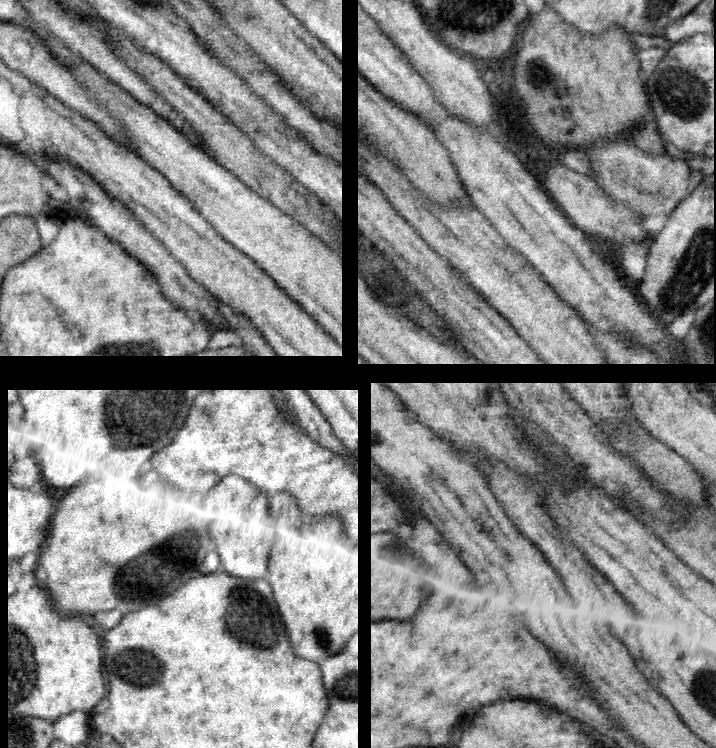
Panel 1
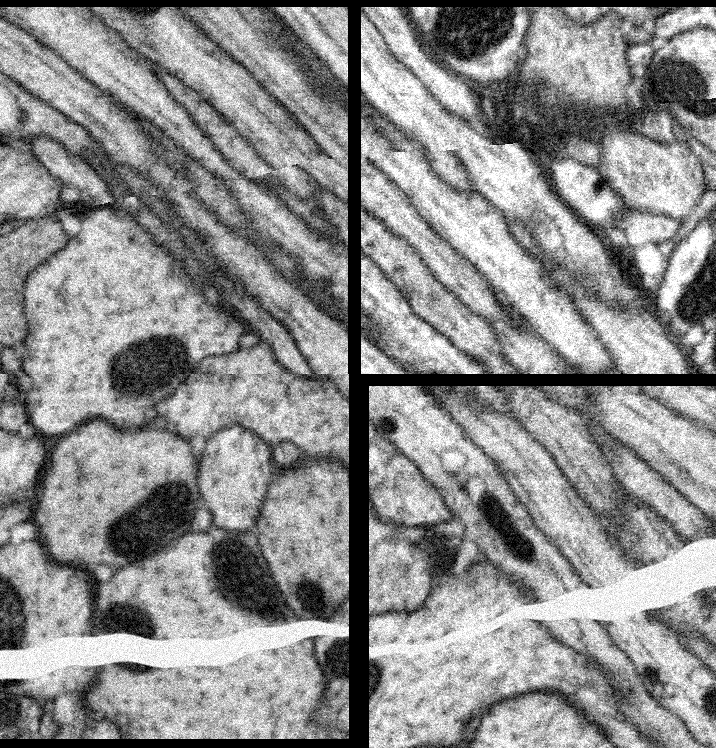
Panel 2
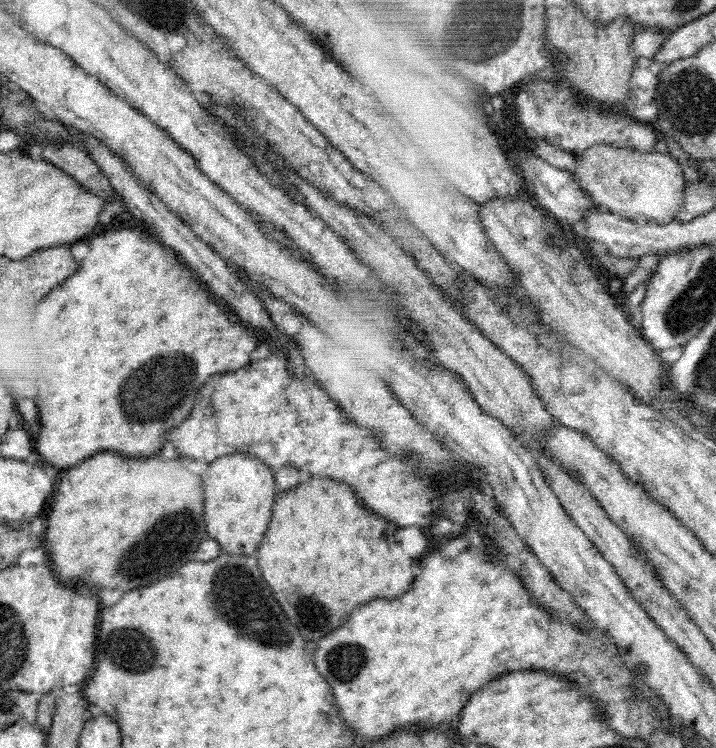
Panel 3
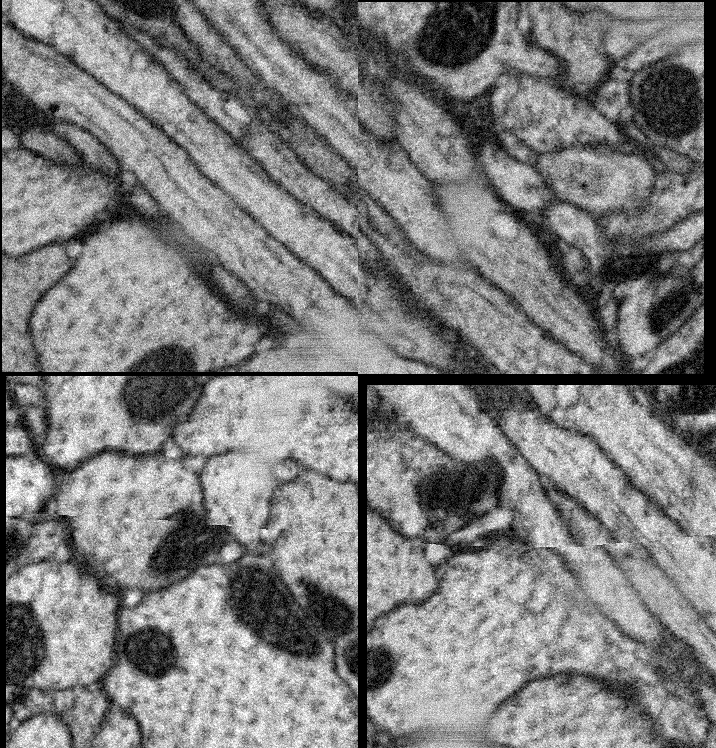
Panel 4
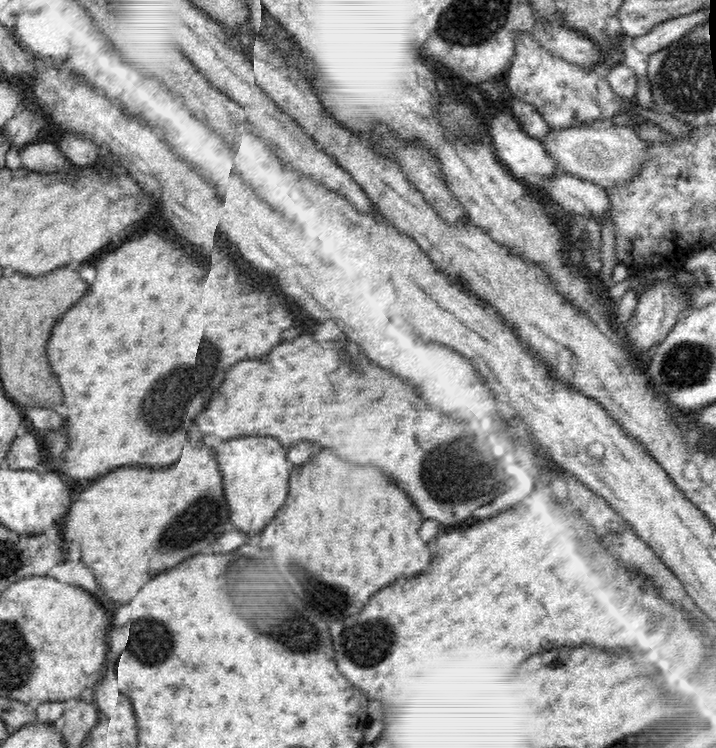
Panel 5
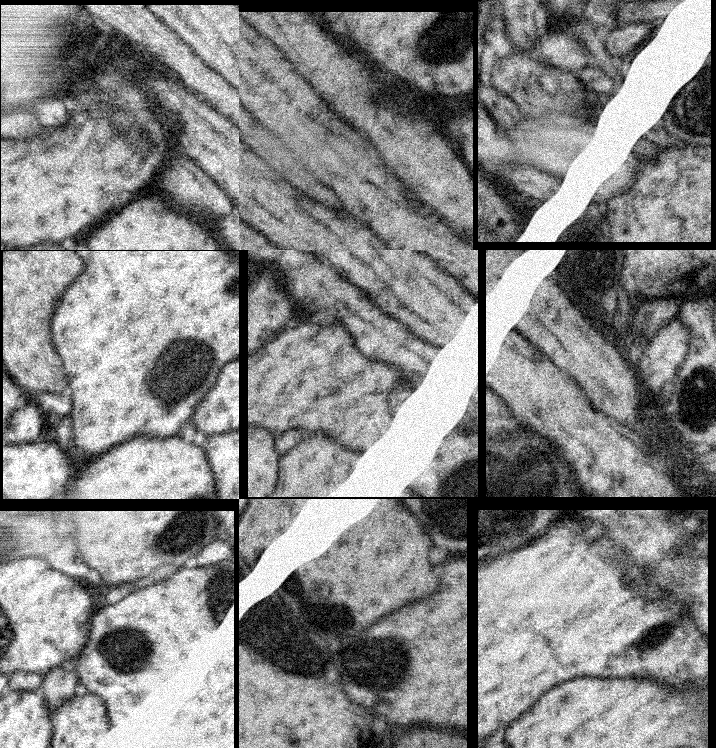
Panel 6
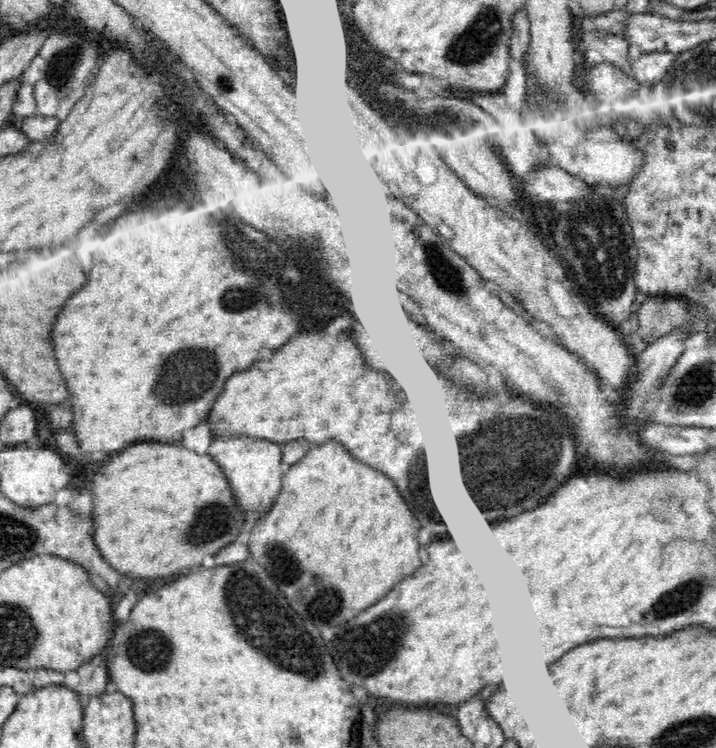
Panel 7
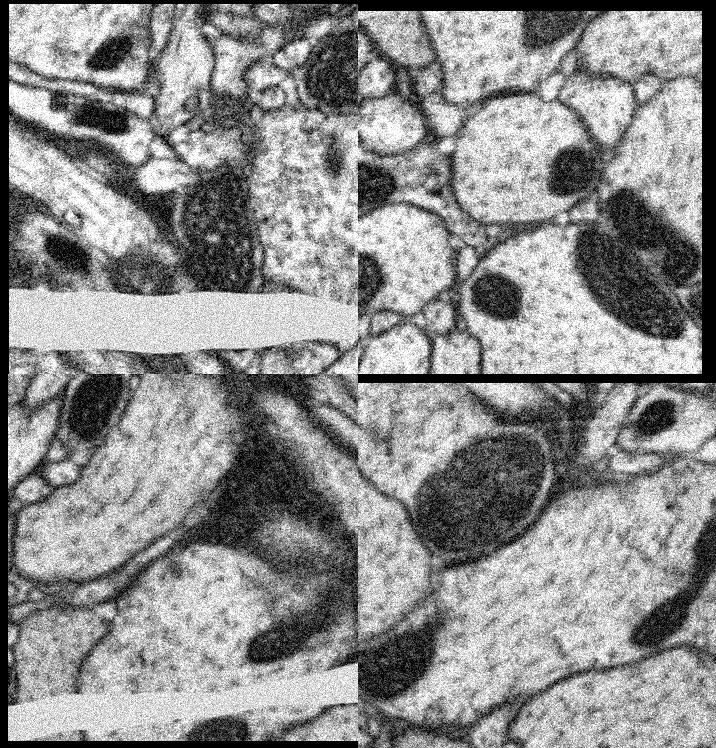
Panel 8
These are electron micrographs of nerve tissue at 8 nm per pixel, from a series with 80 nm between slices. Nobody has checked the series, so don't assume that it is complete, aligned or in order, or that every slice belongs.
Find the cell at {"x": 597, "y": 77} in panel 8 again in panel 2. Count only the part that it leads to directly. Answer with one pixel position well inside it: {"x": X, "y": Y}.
{"x": 237, "y": 468}

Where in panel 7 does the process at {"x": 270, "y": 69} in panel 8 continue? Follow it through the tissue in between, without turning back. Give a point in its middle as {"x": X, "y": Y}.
{"x": 604, "y": 82}

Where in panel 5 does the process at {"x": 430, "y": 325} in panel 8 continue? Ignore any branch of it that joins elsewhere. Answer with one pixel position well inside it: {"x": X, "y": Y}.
{"x": 82, "y": 717}

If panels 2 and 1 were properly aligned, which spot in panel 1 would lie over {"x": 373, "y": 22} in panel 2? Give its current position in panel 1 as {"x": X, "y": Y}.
{"x": 376, "y": 15}

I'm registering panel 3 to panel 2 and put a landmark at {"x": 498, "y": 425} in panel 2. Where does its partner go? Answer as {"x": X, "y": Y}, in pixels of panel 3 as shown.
{"x": 478, "y": 435}

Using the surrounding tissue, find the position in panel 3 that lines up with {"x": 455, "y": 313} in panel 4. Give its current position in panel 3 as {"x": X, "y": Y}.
{"x": 478, "y": 312}

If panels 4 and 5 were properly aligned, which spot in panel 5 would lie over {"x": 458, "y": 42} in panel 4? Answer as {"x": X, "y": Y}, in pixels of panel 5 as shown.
{"x": 479, "y": 21}

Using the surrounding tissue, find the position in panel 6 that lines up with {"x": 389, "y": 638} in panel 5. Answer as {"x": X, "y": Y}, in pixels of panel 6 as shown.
{"x": 390, "y": 664}

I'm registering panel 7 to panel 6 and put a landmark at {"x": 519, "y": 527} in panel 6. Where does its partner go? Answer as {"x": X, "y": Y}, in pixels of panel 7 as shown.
{"x": 530, "y": 489}

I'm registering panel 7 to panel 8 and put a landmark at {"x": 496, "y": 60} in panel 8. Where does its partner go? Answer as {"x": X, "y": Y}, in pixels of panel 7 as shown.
{"x": 142, "y": 406}

